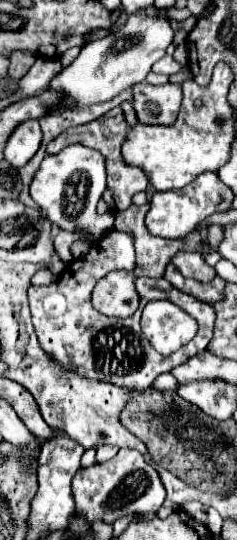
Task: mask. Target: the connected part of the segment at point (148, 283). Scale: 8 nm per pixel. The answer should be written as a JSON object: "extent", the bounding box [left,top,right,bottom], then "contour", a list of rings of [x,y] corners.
{"extent":[28,230,214,390],"contour":[[[110,230],[106,238],[100,238],[98,242],[92,244],[90,252],[66,266],[62,276],[50,284],[50,286],[30,286],[28,298],[30,298],[30,310],[32,310],[32,322],[36,328],[36,336],[42,344],[42,348],[58,360],[64,368],[74,368],[94,380],[100,382],[110,382],[110,384],[130,384],[130,388],[146,390],[154,384],[154,380],[170,372],[172,368],[184,364],[188,358],[196,356],[198,352],[206,350],[210,338],[212,338],[212,328],[214,328],[214,310],[190,296],[180,292],[178,288],[170,286],[166,280],[156,280],[156,278],[136,278],[134,286],[136,292],[140,294],[140,308],[156,298],[172,298],[174,304],[188,306],[190,316],[194,316],[198,324],[196,336],[190,340],[190,344],[182,346],[178,352],[170,356],[158,354],[146,338],[142,338],[140,330],[140,308],[136,314],[128,318],[108,318],[100,314],[98,310],[92,308],[90,304],[90,294],[96,282],[106,276],[112,270],[134,270],[134,236],[130,232],[120,232],[120,230]]]}

